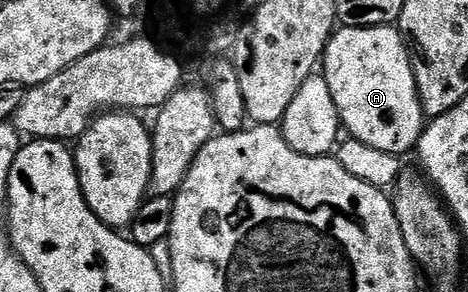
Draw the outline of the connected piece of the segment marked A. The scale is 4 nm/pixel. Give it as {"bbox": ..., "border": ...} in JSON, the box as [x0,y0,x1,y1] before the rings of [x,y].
{"bbox":[320,25,424,155],"border":[[[394,25],[339,28],[326,45],[320,73],[328,83],[328,91],[332,91],[332,103],[336,103],[341,128],[348,130],[353,140],[368,143],[368,147],[376,147],[376,151],[399,155],[406,155],[409,149],[411,152],[417,146],[424,128],[424,114],[418,98],[412,54]]]}

